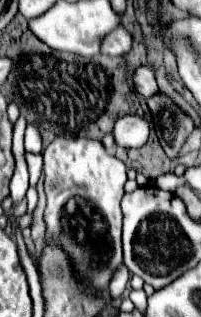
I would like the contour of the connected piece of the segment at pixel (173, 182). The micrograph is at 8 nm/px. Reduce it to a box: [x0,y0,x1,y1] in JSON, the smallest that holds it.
[155,172,185,192]

